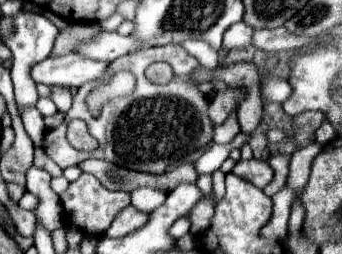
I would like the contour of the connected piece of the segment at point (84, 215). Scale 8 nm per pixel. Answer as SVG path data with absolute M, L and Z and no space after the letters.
M82 174L76 182L72 182L68 186L68 190L60 196L60 202L62 202L62 208L66 212L66 220L80 228L86 236L102 236L108 226L112 224L112 220L118 216L120 210L124 210L126 206L130 206L130 194L128 192L112 192L108 188L104 188L92 174Z

